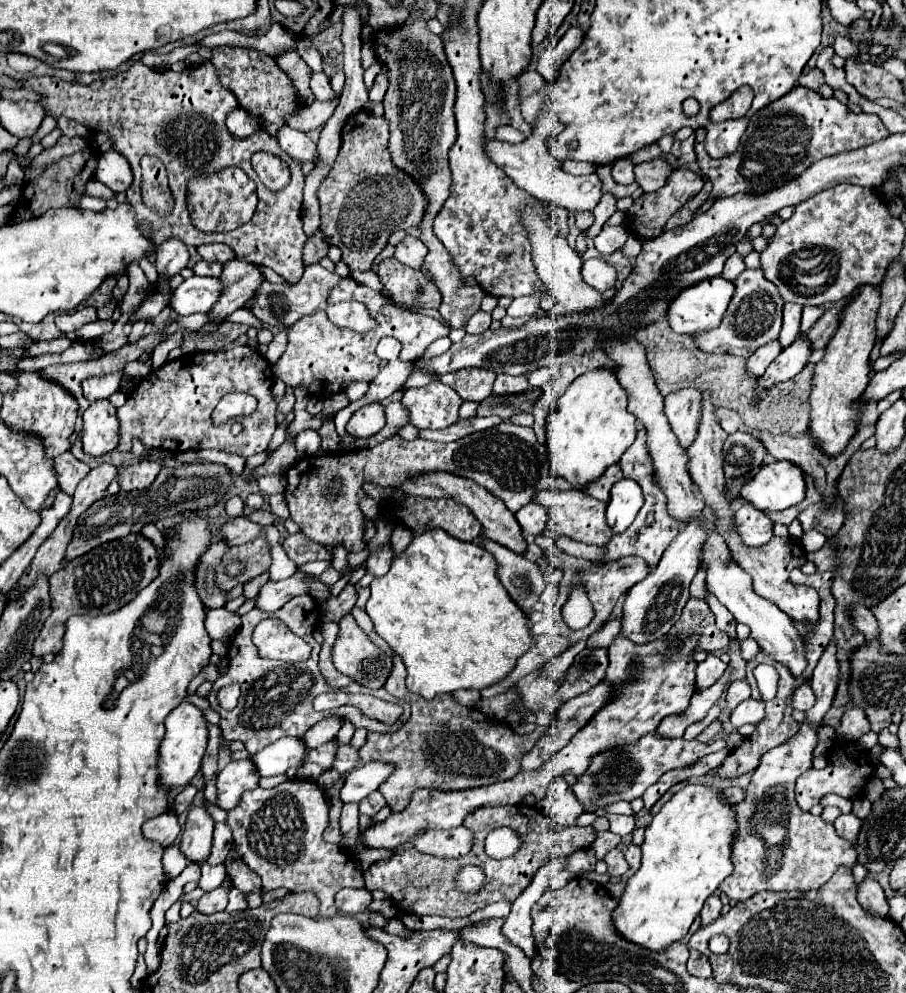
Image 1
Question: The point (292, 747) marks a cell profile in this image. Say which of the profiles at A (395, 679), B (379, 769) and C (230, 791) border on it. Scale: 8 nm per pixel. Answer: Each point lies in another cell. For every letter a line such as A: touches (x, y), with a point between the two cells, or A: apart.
A: apart
B: apart
C: touches (256, 766)

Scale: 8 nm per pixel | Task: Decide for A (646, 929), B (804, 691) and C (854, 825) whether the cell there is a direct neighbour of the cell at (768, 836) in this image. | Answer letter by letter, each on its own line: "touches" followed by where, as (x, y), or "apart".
A: touches (732, 849)
B: touches (813, 695)
C: touches (841, 836)

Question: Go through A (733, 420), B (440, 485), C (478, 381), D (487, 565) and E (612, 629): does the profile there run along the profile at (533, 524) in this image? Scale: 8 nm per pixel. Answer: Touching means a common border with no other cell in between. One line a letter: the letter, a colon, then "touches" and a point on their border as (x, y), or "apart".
A: apart
B: touches (519, 524)
C: apart
D: apart
E: apart

